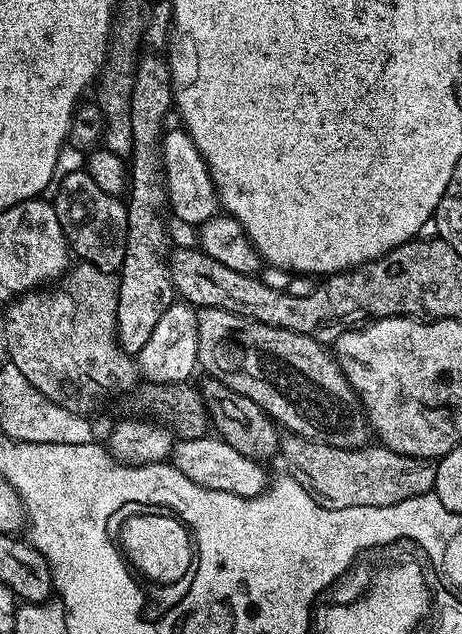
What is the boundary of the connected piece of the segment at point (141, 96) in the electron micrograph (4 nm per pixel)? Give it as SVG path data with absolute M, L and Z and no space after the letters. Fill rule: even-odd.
M142 51L135 70L131 93L131 129L133 152L127 157L128 187L126 254L119 271L117 341L122 350L138 354L154 333L159 318L175 301L173 279L167 257L171 241L167 235L167 205L169 187L165 184L165 154L163 137L167 131L165 119L174 107L171 70L164 51Z

